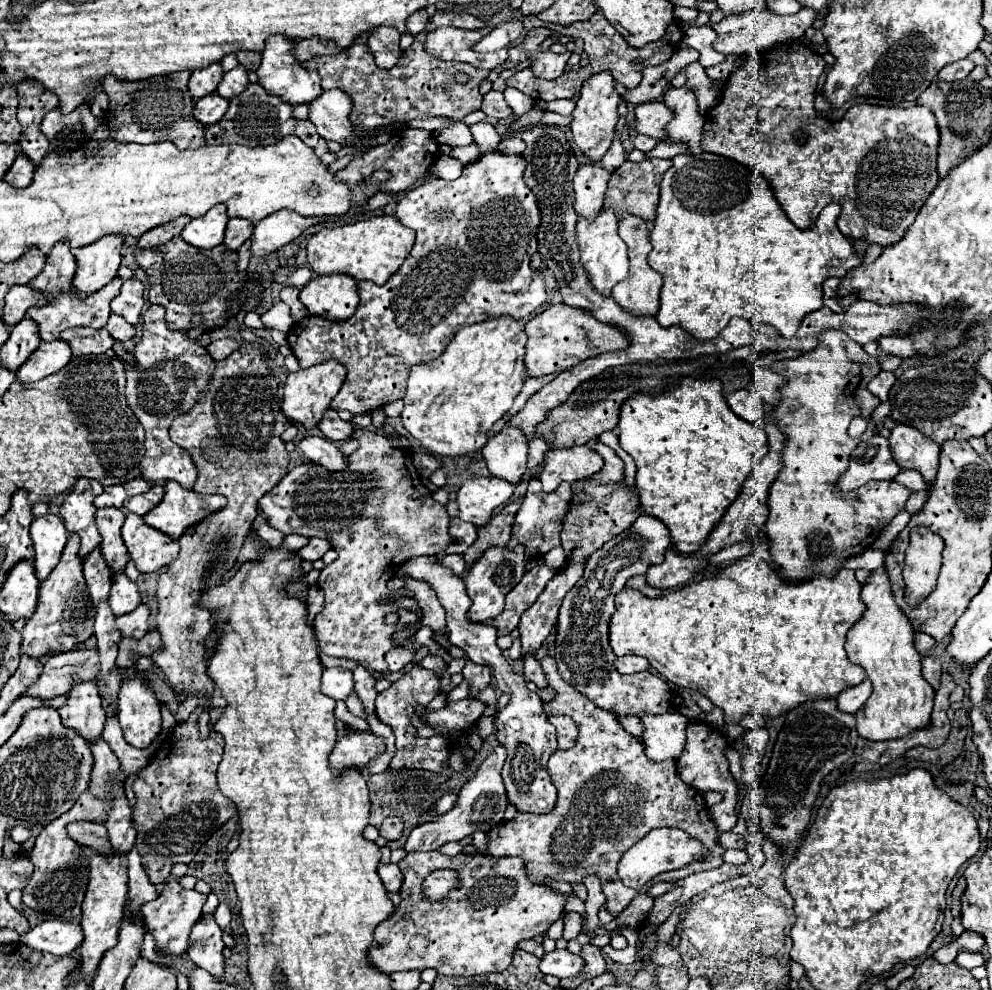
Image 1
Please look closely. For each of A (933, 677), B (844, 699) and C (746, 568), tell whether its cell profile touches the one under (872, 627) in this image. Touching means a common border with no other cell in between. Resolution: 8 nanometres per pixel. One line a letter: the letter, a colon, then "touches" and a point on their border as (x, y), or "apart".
A: touches (923, 676)
B: touches (870, 692)
C: touches (850, 628)

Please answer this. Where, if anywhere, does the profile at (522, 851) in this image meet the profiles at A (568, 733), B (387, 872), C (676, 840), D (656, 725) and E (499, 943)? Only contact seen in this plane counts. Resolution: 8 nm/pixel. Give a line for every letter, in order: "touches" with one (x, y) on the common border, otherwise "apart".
A: touches (574, 723)
B: apart
C: touches (666, 870)
D: touches (650, 758)
E: touches (523, 864)

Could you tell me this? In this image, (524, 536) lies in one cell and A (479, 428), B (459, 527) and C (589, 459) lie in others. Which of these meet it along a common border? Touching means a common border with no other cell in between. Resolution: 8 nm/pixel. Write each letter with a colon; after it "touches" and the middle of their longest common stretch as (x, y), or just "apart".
A: apart
B: apart
C: touches (552, 490)

